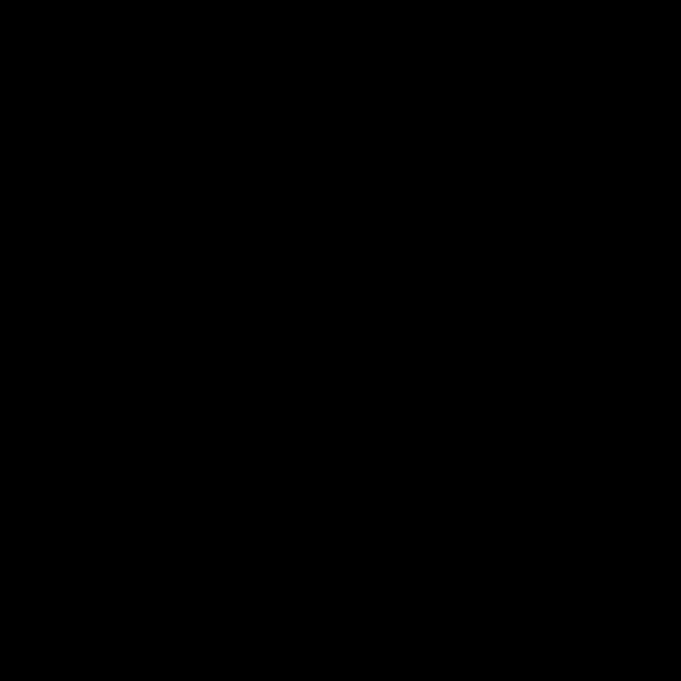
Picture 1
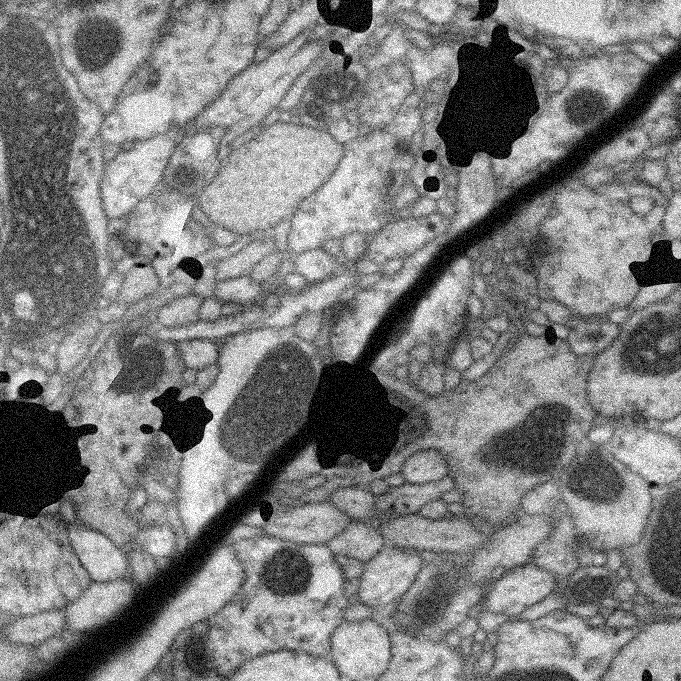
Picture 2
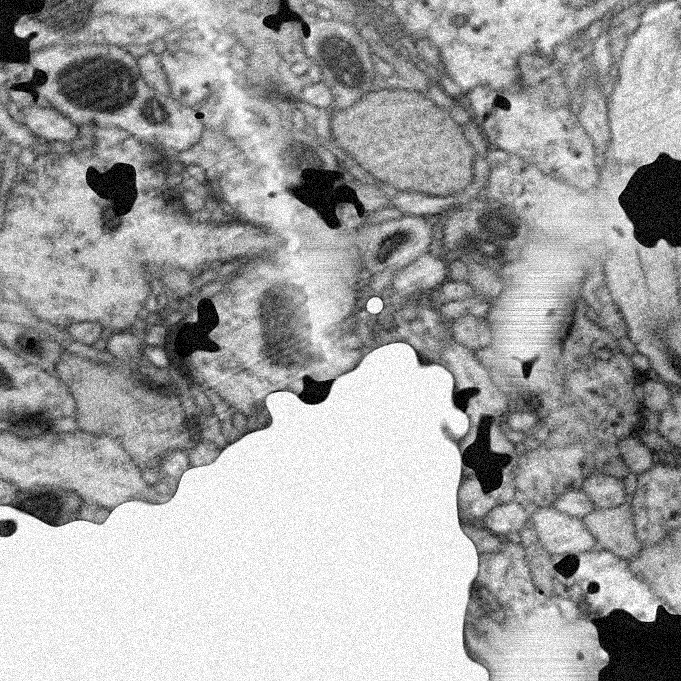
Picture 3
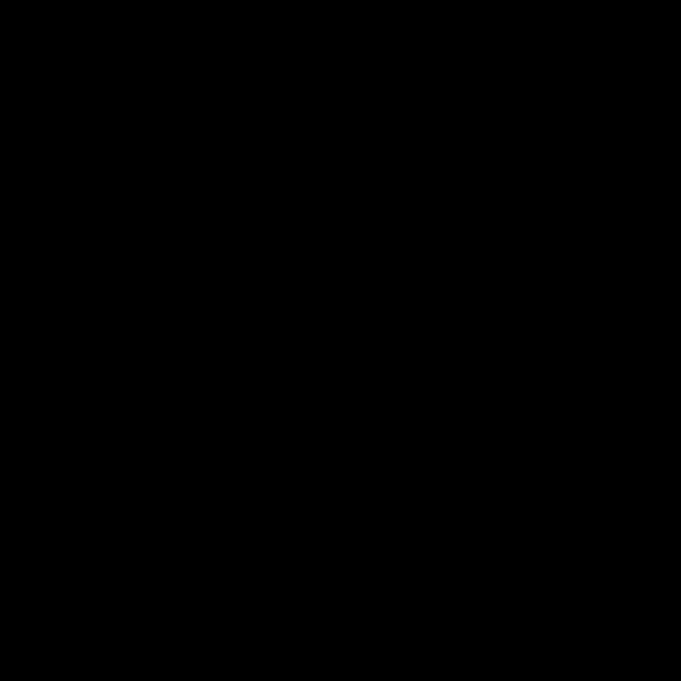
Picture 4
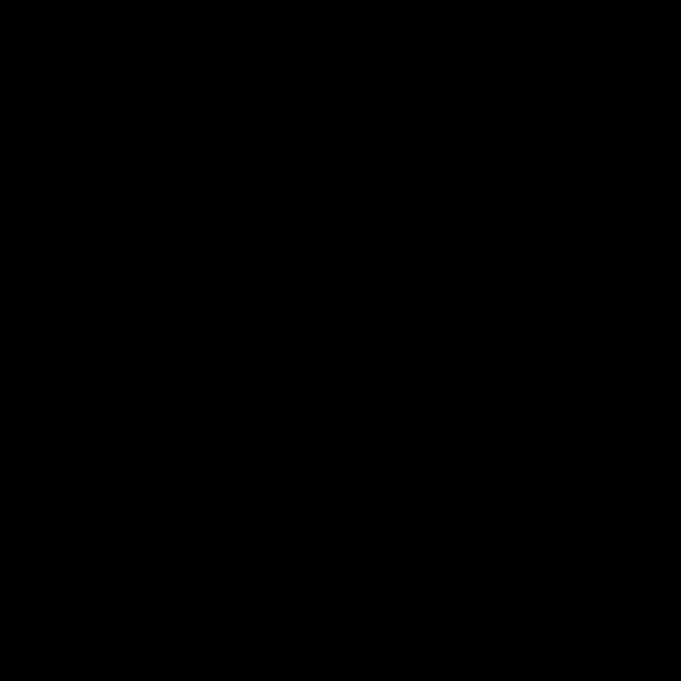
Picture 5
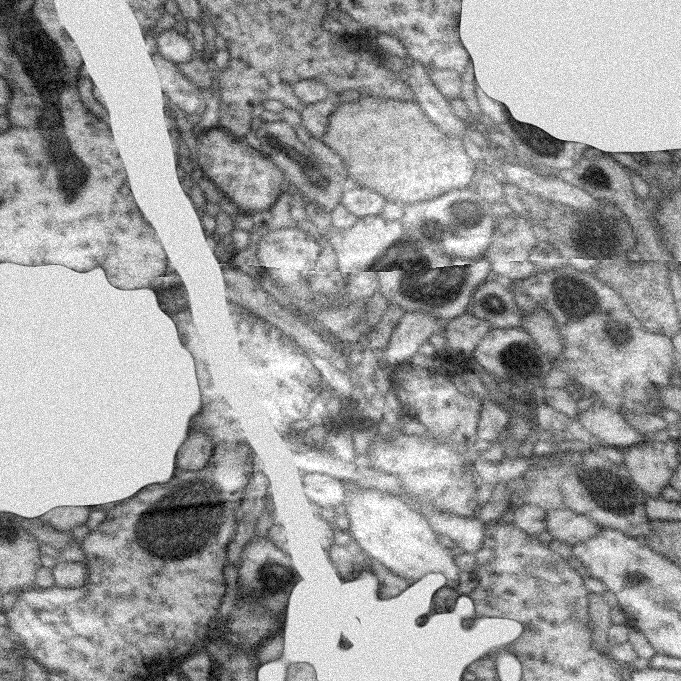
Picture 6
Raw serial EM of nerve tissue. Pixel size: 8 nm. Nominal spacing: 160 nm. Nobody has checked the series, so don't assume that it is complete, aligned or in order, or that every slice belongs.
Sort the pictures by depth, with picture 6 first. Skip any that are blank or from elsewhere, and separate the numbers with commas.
6, 3, 2

